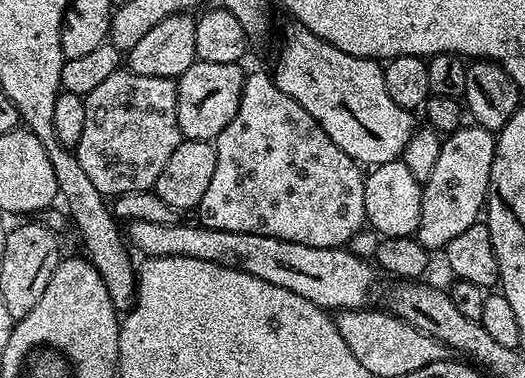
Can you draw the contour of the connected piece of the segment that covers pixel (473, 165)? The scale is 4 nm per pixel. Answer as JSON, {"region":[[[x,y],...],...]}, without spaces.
{"region":[[[464,124],[449,133],[440,143],[438,161],[430,176],[422,183],[420,219],[415,239],[429,252],[443,251],[454,236],[481,221],[490,184],[490,164],[496,155],[493,131],[475,124]]]}

